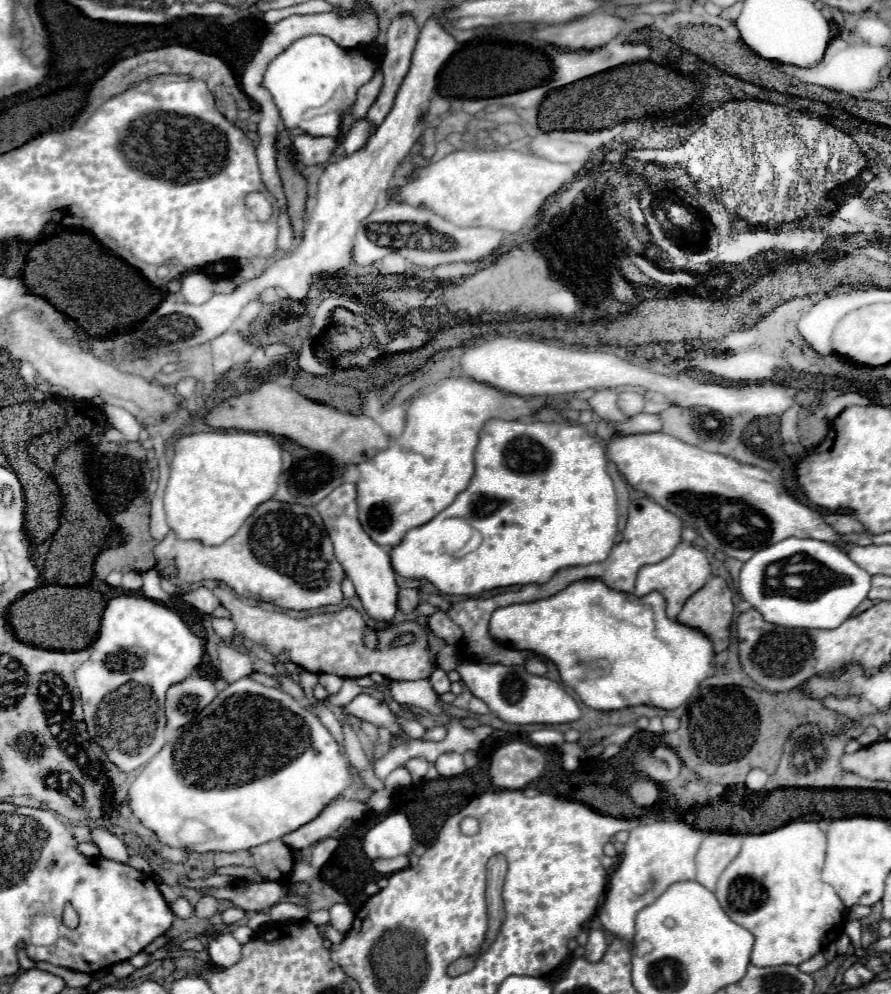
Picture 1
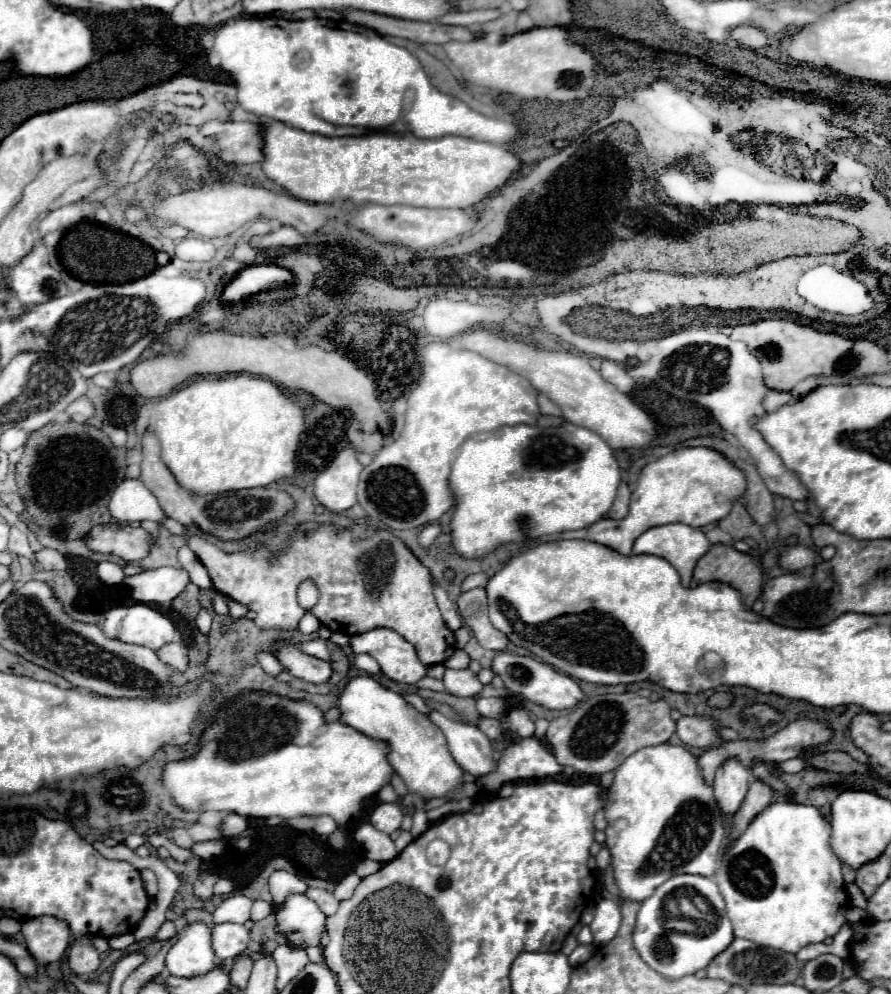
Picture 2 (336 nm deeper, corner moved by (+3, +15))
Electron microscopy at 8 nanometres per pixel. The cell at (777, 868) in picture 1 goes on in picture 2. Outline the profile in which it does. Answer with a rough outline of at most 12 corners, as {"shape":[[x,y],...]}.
{"shape":[[773,802],[717,870],[735,938],[797,954],[847,922],[815,806]]}

